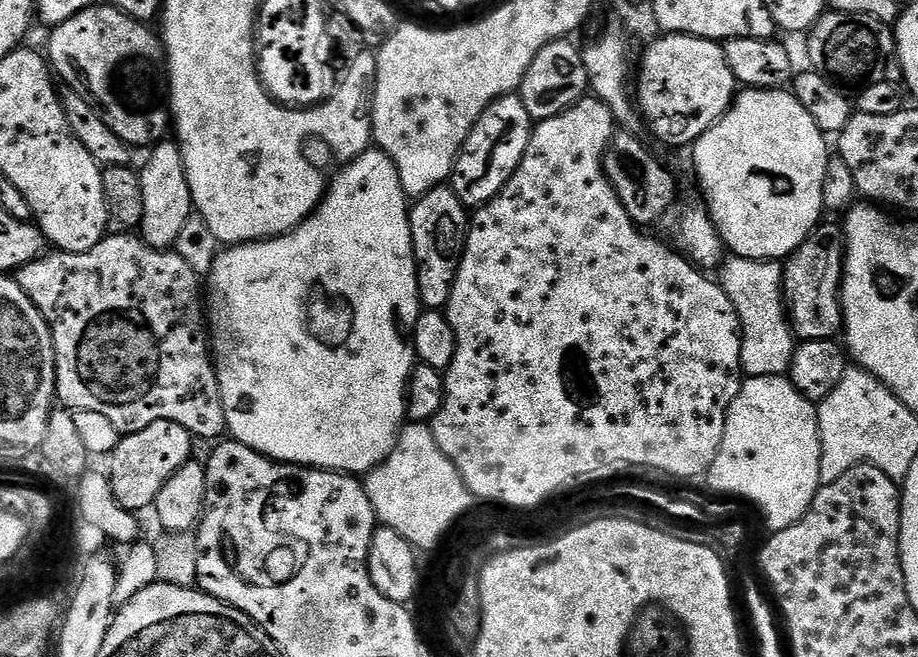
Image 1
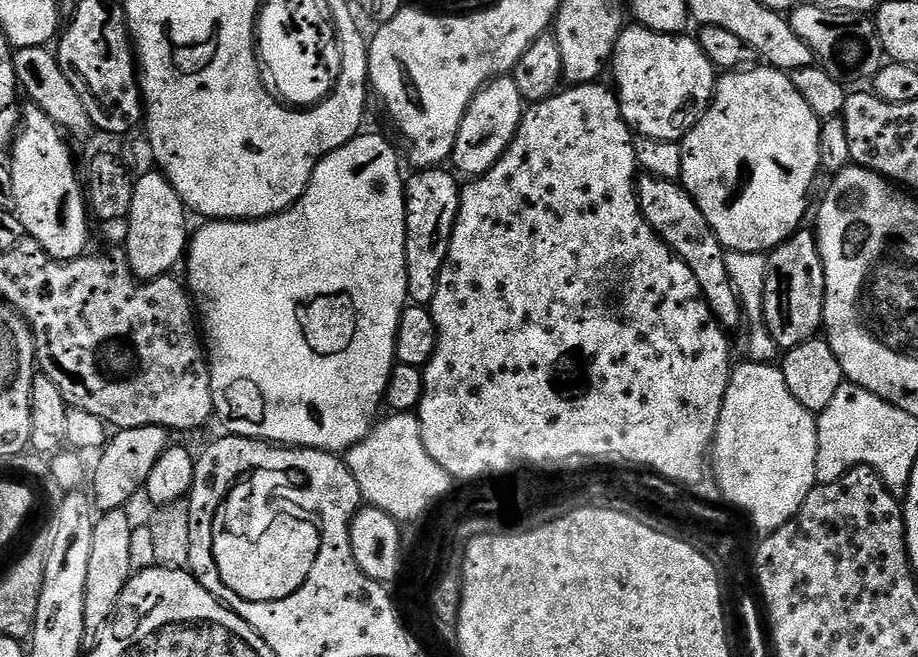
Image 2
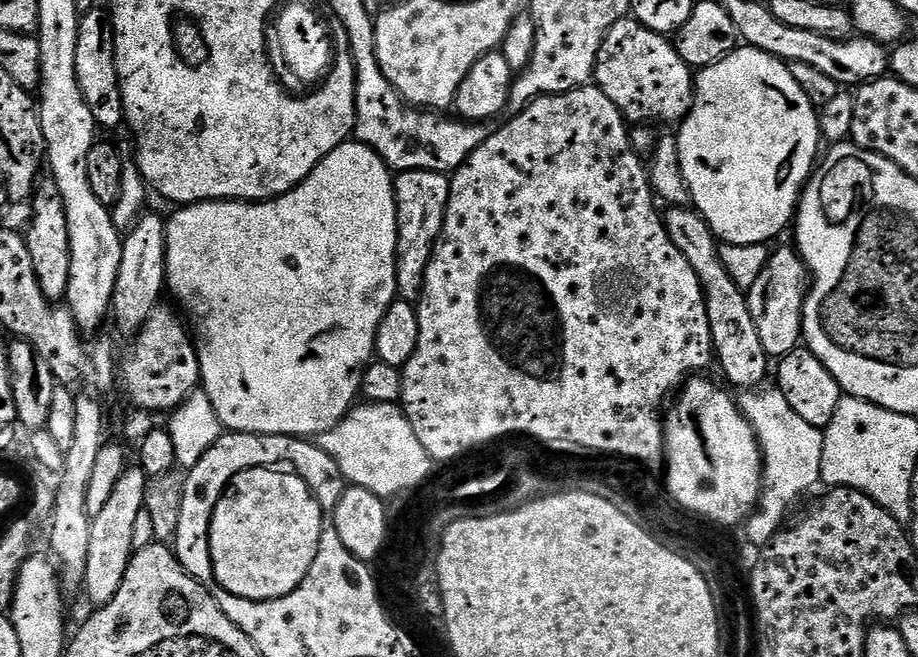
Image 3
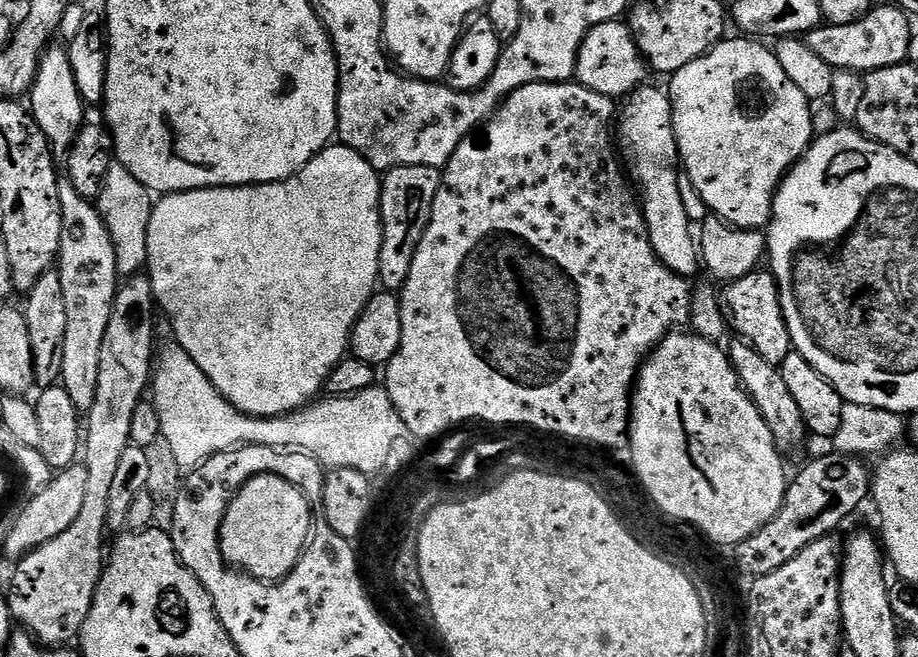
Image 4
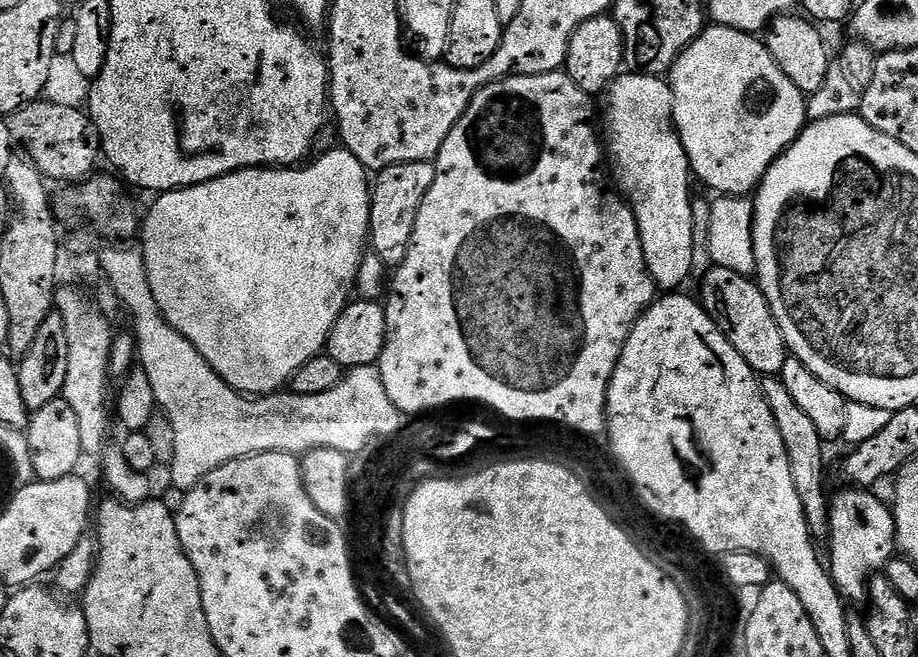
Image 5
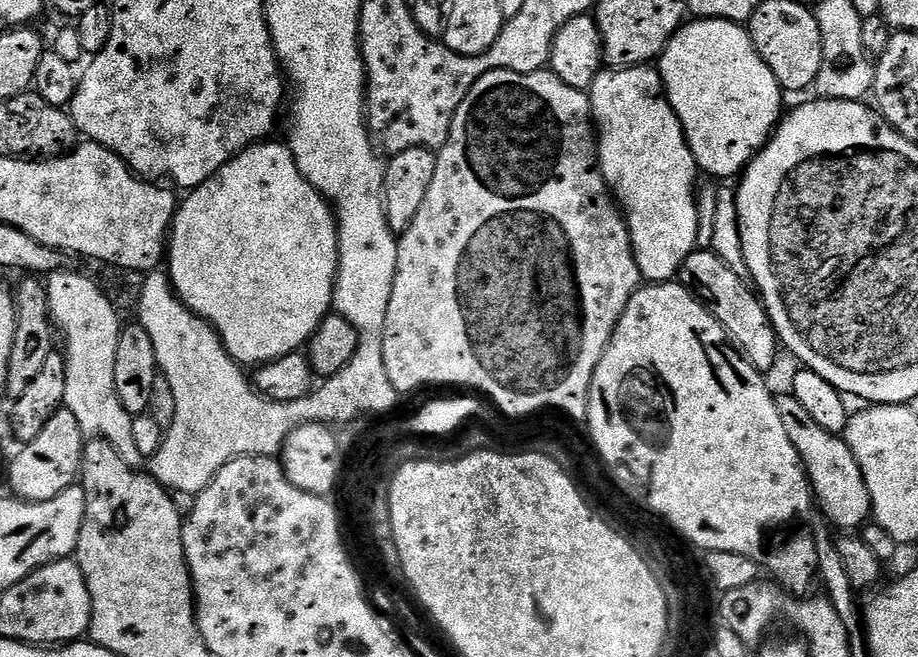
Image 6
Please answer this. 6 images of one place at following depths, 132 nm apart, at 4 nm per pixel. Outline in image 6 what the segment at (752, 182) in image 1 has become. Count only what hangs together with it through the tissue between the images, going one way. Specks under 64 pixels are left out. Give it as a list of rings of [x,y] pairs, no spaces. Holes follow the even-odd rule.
[[[696,18],[691,22],[681,24],[680,29],[670,37],[668,45],[666,45],[663,52],[660,53],[658,57],[660,83],[664,85],[664,95],[667,96],[669,102],[672,103],[672,109],[674,109],[676,117],[680,120],[686,142],[690,146],[690,150],[696,159],[697,169],[699,169],[701,173],[709,172],[712,176],[733,176],[733,178],[736,178],[747,168],[749,162],[752,161],[752,157],[767,144],[769,136],[775,131],[776,125],[780,123],[782,119],[780,107],[783,106],[786,96],[781,89],[778,78],[774,78],[770,66],[766,66],[766,62],[763,58],[756,53],[754,42],[748,37],[747,27],[735,24],[729,20],[702,20]]]

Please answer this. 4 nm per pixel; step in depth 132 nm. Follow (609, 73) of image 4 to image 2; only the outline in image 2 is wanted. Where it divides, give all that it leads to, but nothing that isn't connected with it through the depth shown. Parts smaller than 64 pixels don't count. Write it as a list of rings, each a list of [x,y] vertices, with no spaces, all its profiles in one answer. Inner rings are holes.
[[[628,26],[621,32],[618,42],[612,51],[610,61],[610,76],[612,72],[611,83],[614,85],[616,100],[620,104],[620,113],[622,118],[632,129],[636,136],[649,136],[652,140],[662,140],[665,142],[683,141],[685,134],[706,114],[706,110],[712,104],[712,96],[716,92],[716,81],[718,79],[718,69],[712,65],[710,58],[702,50],[699,39],[688,37],[688,34],[669,34],[667,32],[651,32],[643,26]]]

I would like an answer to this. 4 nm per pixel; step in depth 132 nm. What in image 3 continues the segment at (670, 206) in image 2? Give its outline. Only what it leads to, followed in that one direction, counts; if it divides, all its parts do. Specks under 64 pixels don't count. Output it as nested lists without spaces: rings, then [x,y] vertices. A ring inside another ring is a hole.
[[[674,206],[668,212],[664,216],[666,234],[670,234],[674,246],[678,246],[682,258],[690,262],[700,283],[700,289],[704,291],[706,314],[710,318],[712,331],[715,363],[718,368],[720,364],[725,378],[729,380],[727,383],[733,389],[759,389],[765,383],[763,380],[767,376],[769,379],[770,357],[766,346],[762,346],[762,338],[758,338],[758,326],[754,326],[754,318],[750,314],[745,289],[738,287],[734,278],[726,274],[726,266],[722,266],[721,241],[716,239],[711,226],[704,221],[703,216],[693,209]]]

